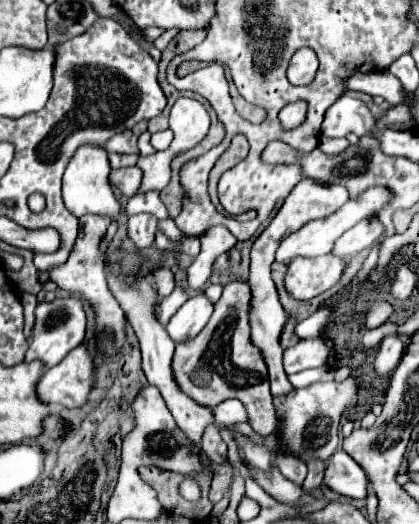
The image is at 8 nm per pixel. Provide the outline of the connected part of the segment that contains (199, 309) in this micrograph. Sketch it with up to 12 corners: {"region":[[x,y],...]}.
{"region":[[199,293],[171,317],[167,333],[175,343],[193,339],[213,313]]}

